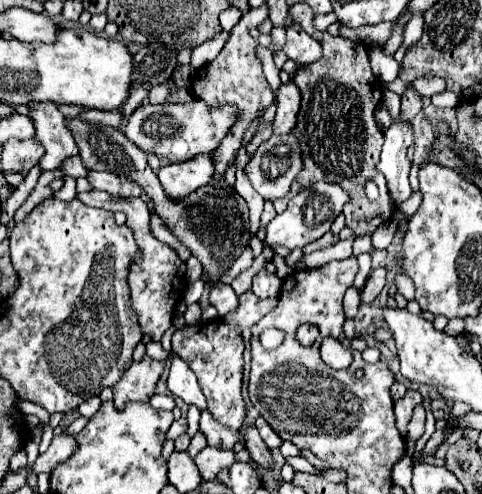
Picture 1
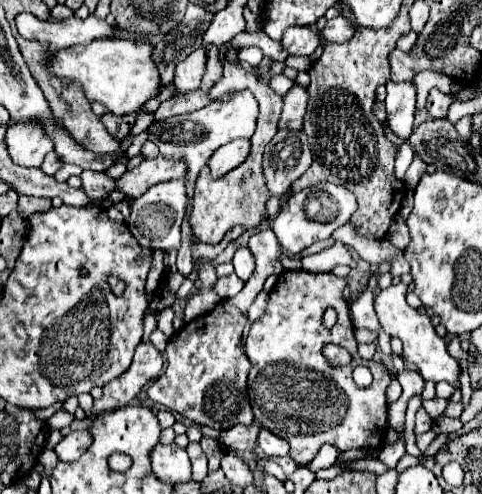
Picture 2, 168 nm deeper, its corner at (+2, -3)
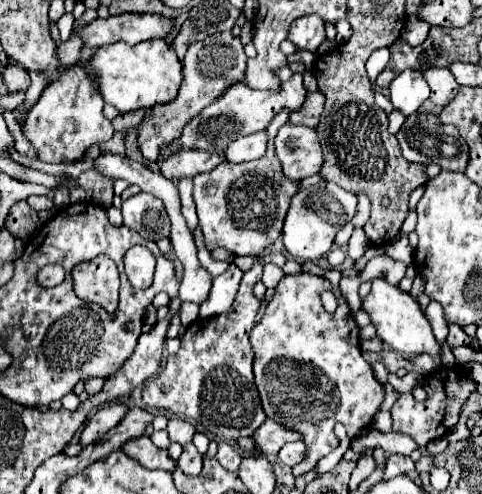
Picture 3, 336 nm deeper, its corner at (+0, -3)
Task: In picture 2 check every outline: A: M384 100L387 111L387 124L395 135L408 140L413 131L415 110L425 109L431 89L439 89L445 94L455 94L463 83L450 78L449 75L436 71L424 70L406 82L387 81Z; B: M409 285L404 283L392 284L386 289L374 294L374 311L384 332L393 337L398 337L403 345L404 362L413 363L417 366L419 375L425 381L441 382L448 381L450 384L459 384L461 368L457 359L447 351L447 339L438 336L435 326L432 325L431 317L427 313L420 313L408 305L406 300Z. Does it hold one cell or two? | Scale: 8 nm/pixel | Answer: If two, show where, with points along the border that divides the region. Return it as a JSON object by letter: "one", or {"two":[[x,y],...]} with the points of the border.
{"A":{"two":[[414,80],[416,94],[416,108]]},"B":"one"}

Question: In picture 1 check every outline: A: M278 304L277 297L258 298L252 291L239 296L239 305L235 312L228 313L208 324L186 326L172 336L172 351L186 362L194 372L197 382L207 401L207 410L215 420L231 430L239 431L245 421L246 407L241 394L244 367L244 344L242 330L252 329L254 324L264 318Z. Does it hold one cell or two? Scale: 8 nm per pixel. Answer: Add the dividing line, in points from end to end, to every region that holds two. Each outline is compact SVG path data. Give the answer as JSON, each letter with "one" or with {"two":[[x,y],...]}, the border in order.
{"A":"one"}

